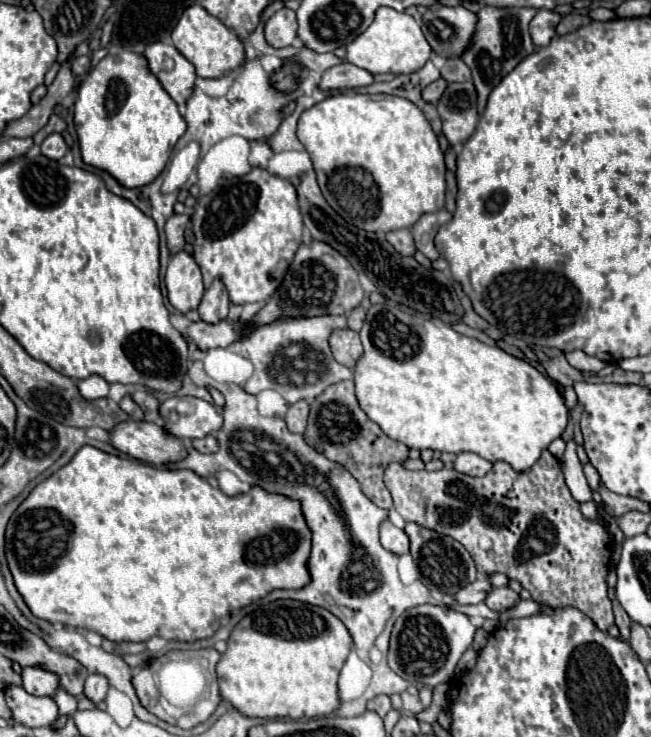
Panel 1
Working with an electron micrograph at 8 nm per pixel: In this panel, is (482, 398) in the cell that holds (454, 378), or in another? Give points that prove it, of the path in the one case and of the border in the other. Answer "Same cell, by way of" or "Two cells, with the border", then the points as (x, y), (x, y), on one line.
Same cell, by way of (448, 388), (478, 403)

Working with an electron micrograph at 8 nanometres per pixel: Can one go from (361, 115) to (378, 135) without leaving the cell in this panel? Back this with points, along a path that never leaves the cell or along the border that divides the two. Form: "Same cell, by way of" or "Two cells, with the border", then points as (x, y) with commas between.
Same cell, by way of (377, 118)

